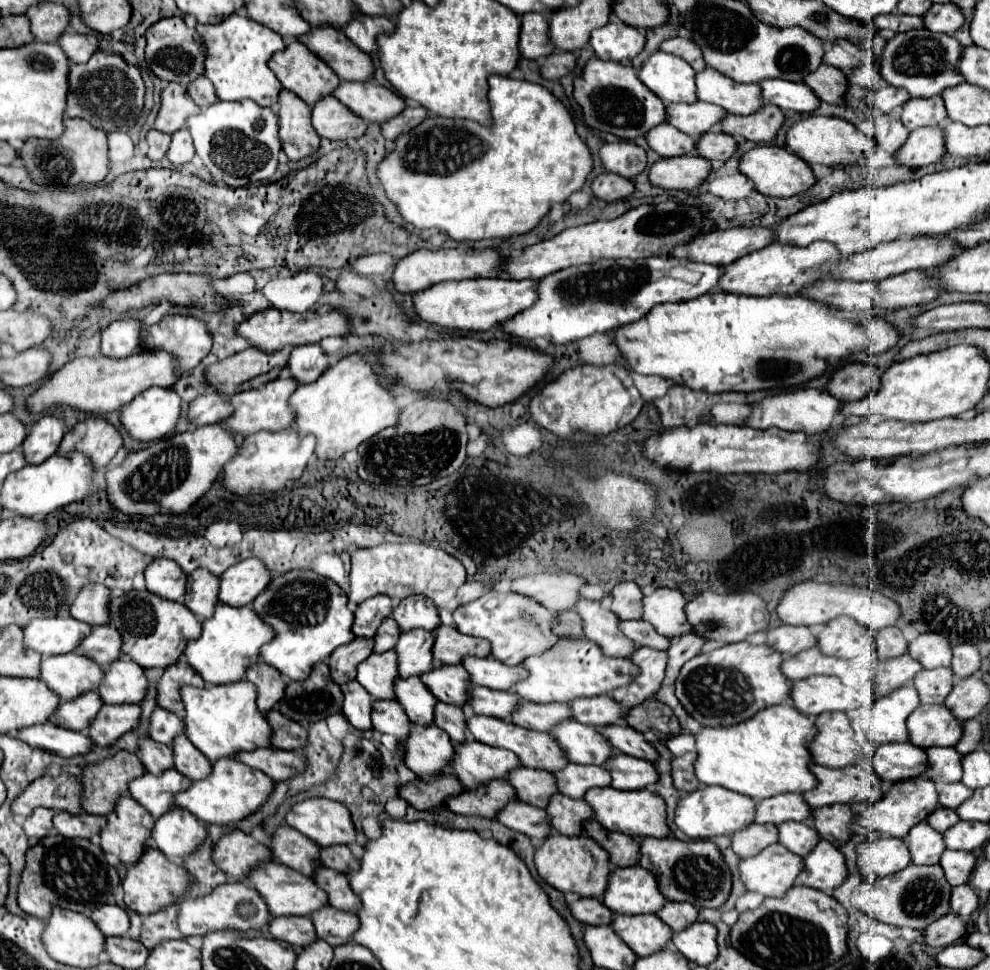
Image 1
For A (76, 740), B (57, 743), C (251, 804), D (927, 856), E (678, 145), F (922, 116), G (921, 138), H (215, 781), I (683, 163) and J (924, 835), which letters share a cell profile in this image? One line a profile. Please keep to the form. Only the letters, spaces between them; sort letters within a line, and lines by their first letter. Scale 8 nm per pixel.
A B
C H
D J
E
F
G
I

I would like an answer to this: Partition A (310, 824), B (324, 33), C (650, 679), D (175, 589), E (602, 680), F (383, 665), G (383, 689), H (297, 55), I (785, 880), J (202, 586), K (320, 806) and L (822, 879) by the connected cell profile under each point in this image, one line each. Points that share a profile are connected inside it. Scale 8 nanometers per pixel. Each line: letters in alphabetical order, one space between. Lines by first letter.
A K
B
C
D
E
F G
H
I
J
L

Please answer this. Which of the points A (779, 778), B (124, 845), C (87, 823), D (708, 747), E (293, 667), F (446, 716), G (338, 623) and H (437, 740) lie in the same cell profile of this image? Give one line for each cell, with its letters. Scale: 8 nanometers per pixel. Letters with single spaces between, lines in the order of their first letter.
A D
B
C
E G
F
H

